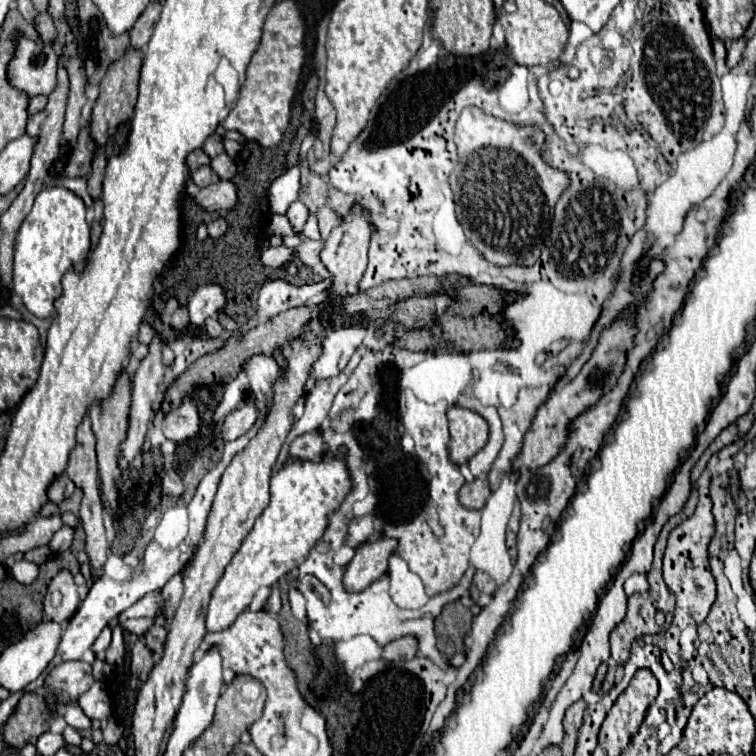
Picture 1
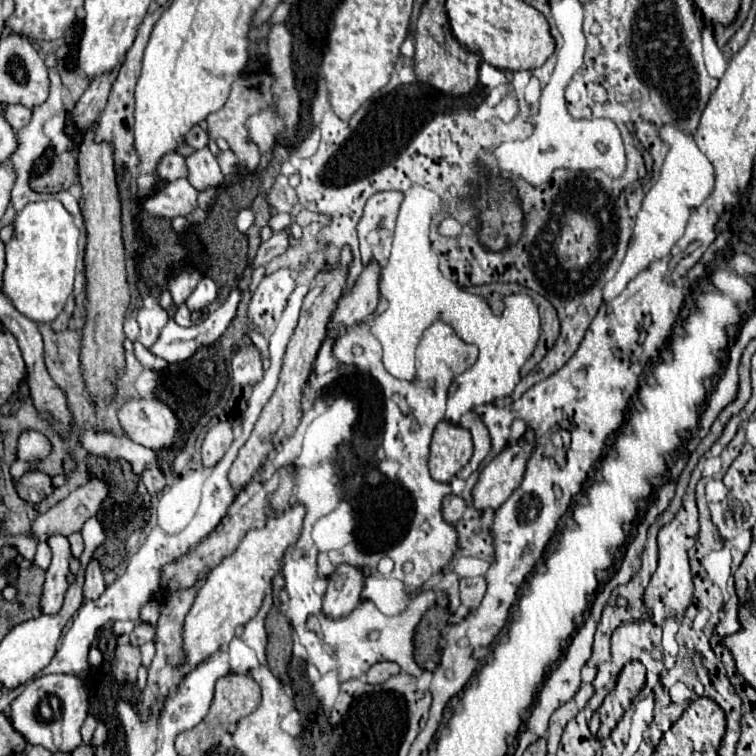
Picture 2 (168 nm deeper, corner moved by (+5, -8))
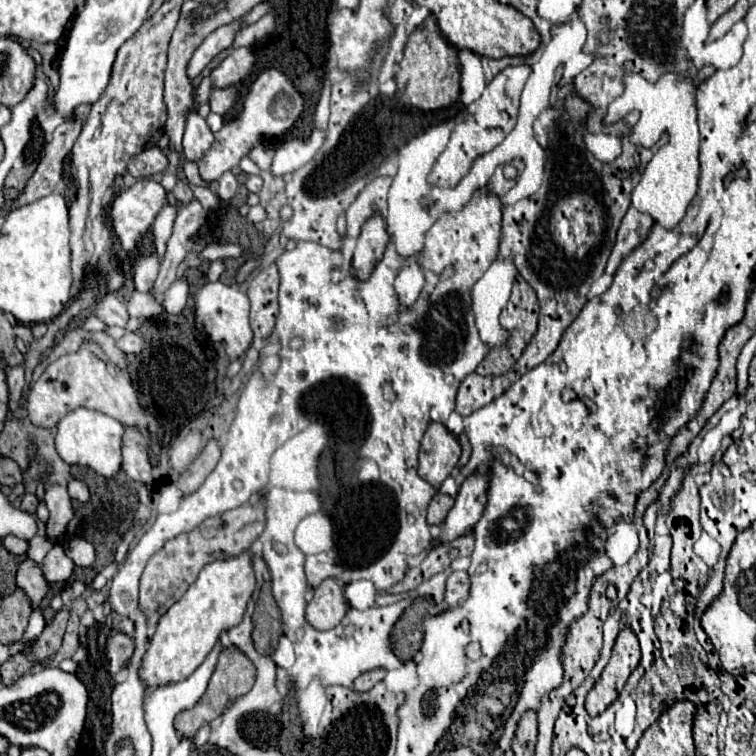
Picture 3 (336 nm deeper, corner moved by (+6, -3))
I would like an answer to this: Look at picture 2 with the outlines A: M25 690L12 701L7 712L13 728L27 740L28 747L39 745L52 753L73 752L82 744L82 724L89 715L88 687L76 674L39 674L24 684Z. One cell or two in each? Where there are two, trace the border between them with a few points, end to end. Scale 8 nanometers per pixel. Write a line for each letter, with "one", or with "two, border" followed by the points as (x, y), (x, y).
A: one

